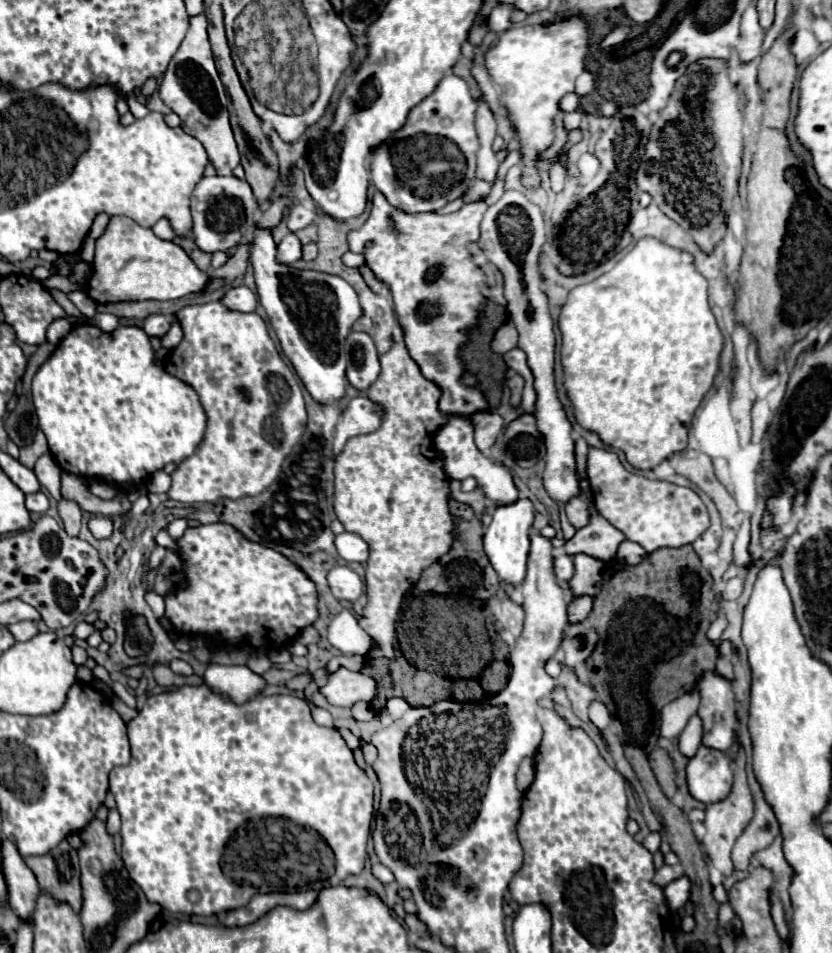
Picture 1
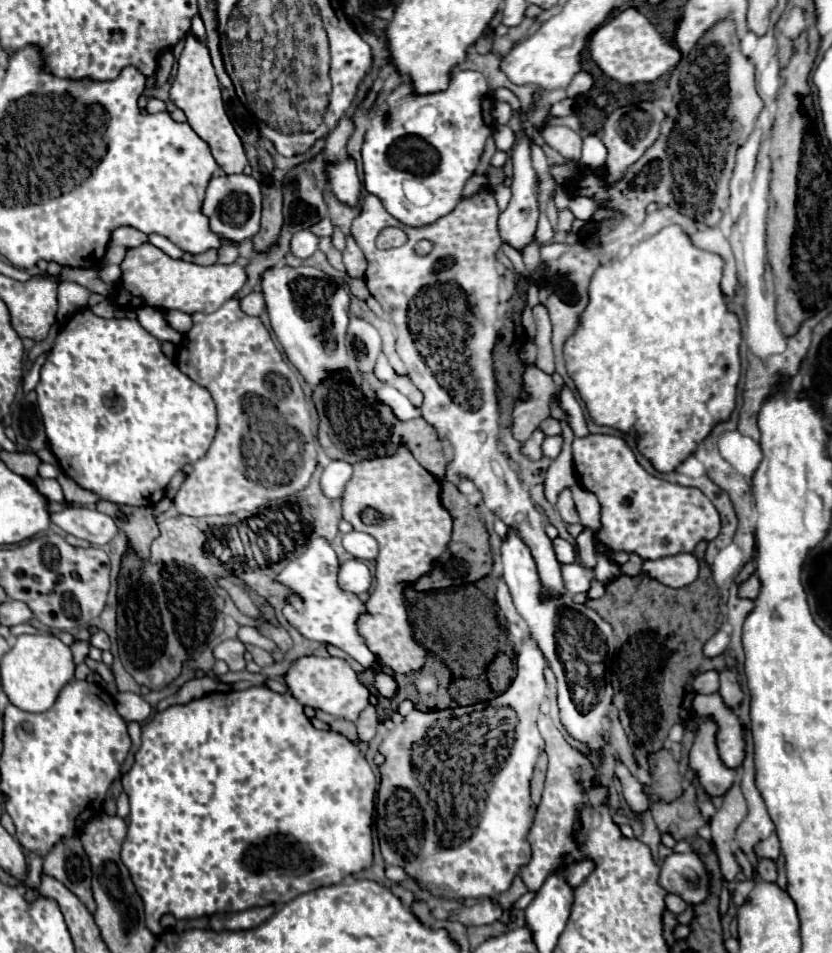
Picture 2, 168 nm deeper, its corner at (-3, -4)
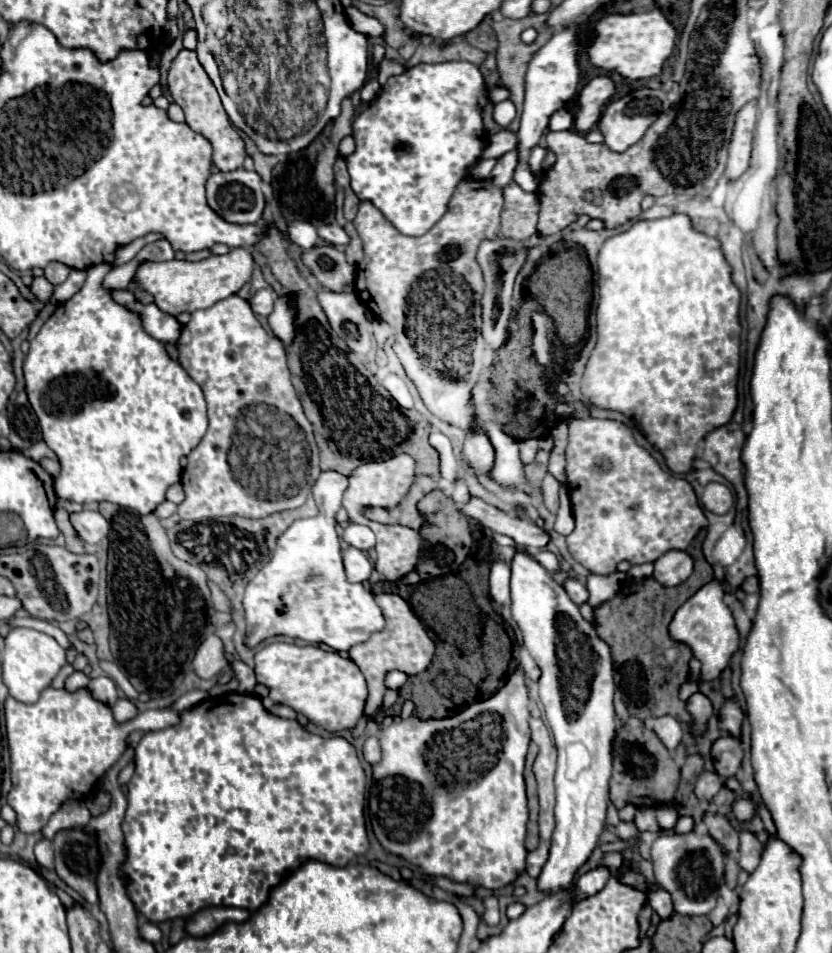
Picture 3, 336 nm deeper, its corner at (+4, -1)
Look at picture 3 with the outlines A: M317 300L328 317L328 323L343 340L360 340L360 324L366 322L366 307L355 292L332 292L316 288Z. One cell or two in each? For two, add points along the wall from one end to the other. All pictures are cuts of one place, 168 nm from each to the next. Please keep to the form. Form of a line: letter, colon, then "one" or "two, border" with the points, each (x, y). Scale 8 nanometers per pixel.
A: one

